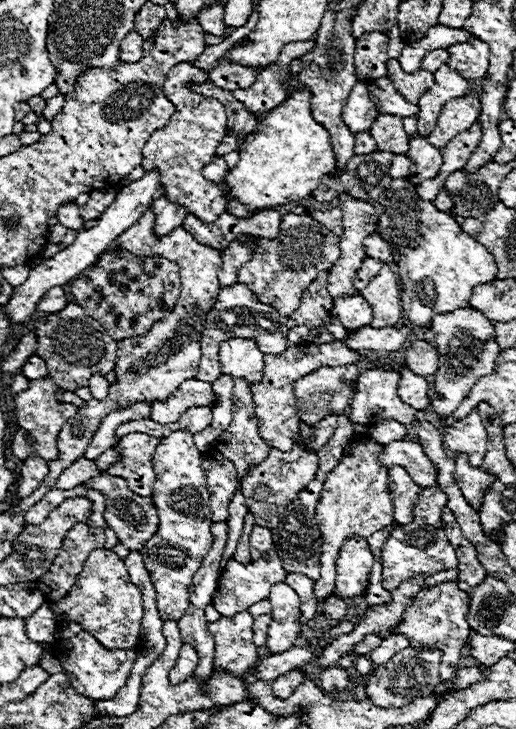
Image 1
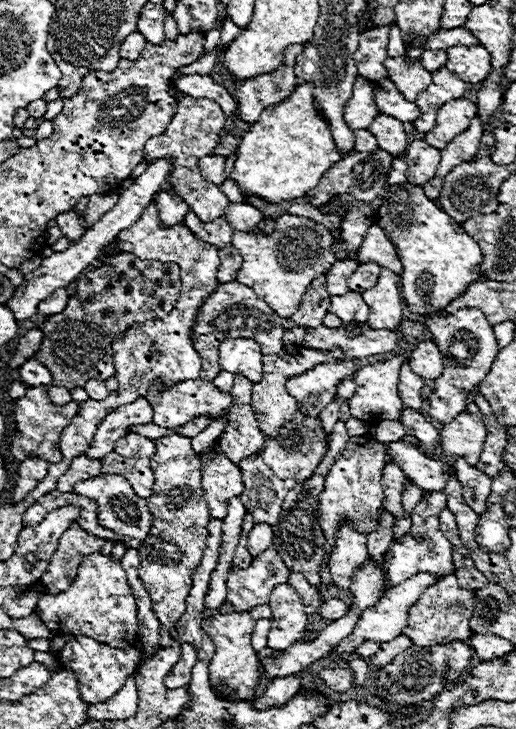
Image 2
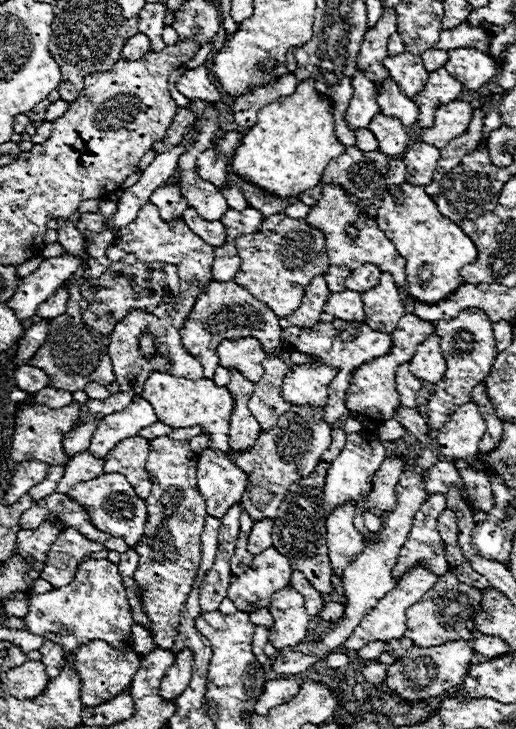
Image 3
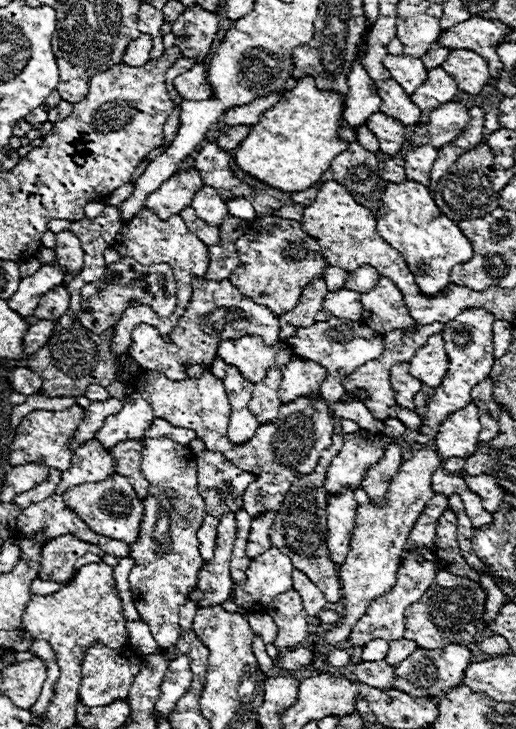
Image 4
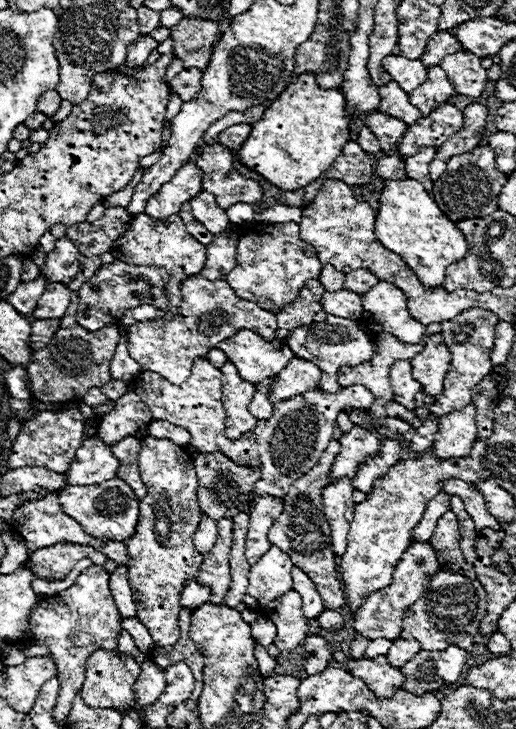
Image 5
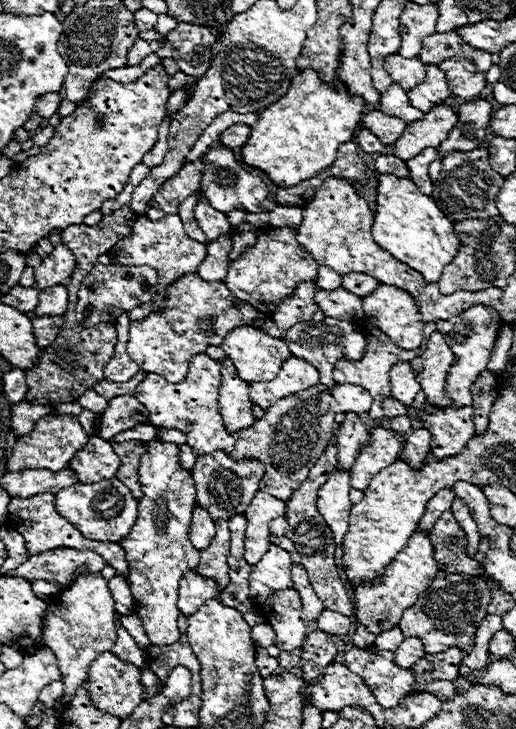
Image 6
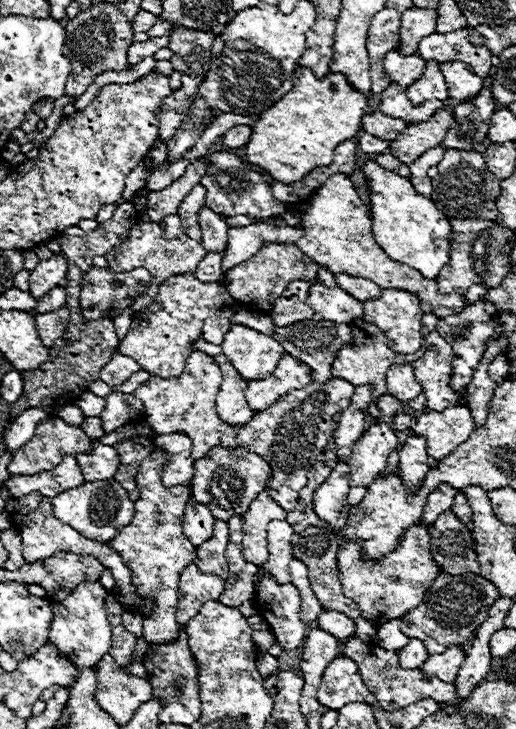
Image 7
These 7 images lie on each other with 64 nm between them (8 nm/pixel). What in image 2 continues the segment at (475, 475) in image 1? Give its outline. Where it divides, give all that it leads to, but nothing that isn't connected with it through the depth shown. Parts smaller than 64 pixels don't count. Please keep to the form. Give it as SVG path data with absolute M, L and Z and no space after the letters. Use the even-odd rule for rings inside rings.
M460 456L454 462L454 470L456 470L458 482L462 484L462 494L464 494L466 504L470 504L470 508L474 508L474 512L482 514L486 510L486 498L490 494L492 478L488 474L480 472L476 466L470 466L464 456Z

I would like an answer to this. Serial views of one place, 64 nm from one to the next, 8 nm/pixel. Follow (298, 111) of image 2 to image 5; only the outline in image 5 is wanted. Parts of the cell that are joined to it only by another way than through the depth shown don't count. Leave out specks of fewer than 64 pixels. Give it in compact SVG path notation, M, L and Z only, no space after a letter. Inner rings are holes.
M300 74L252 126L250 136L238 150L238 160L282 190L304 188L330 168L350 140L352 118L346 116L344 108L346 100L340 90L322 90L314 74Z

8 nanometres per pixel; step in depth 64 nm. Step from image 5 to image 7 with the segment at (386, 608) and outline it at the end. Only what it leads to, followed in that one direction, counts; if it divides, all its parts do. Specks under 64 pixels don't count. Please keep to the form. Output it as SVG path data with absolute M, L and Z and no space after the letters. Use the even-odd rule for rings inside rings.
M414 524L414 528L408 528L398 550L382 558L380 562L364 560L360 556L358 542L344 542L338 552L338 566L346 596L350 596L358 604L362 612L360 616L374 628L380 628L382 624L400 618L410 608L416 608L440 572L436 560L432 558L430 534L424 524Z

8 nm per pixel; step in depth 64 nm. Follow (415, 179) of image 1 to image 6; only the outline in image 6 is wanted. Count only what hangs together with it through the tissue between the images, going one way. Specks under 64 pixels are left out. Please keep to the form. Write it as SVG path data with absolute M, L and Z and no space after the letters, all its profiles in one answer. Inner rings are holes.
M426 148L422 150L414 160L408 160L408 172L410 172L410 180L414 180L414 184L418 184L418 188L422 188L422 192L426 192L426 196L432 194L432 180L428 176L428 166L432 160L436 160L438 152L434 148Z

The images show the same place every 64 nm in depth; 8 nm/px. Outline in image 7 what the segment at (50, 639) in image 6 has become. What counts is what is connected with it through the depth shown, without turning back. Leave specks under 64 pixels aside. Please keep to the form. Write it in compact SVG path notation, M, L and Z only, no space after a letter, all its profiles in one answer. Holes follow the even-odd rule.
M94 580L78 584L64 602L50 604L54 618L48 630L48 644L52 644L60 656L70 656L72 664L76 666L76 674L96 664L110 650L112 630L106 614L106 596L108 590L102 588L100 580Z

